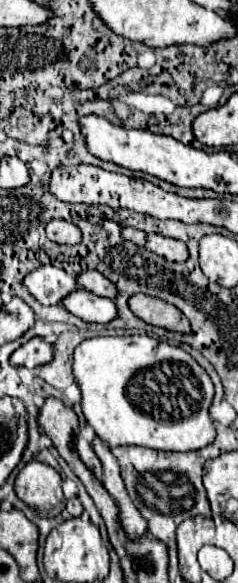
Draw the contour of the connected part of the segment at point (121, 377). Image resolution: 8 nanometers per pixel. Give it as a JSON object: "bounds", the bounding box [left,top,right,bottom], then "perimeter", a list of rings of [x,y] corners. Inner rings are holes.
{"bounds":[72,334,216,452],"perimeter":[[[146,334],[90,338],[76,346],[72,372],[82,390],[82,412],[110,448],[132,444],[190,452],[208,446],[216,438],[208,416],[214,396],[212,380],[180,346]],[[150,412],[160,412],[160,420]]]}

